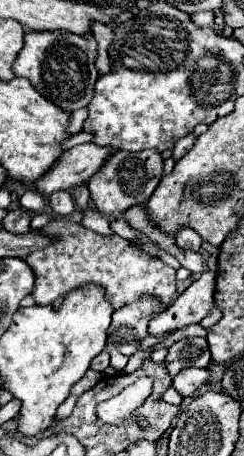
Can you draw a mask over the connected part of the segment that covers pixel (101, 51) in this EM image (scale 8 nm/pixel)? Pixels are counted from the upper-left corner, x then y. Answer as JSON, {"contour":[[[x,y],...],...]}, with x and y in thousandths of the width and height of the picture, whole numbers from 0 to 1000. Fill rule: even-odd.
{"contour":[[[385,50],[377,55],[377,72],[385,86],[402,90],[402,129],[393,129],[393,147],[402,156],[426,164],[434,156],[434,138],[443,138],[443,103],[459,99],[459,81],[467,81],[467,64],[426,55],[426,50]]]}

